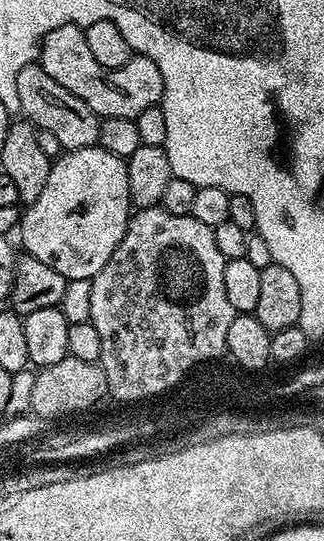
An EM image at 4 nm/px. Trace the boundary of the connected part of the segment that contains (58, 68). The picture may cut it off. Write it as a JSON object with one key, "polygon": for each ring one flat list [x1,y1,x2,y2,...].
{"polygon":[[68,23,65,27,53,27,49,35,43,37,39,46,38,64,49,71,49,76,57,79,65,91,73,91,77,99,85,102,99,118,133,117,141,115,145,107,159,105,163,99,163,80,161,67,153,63,153,59,142,55,133,55,125,67,110,69,101,67,97,59,89,51,89,43,85,43,84,26]]}

